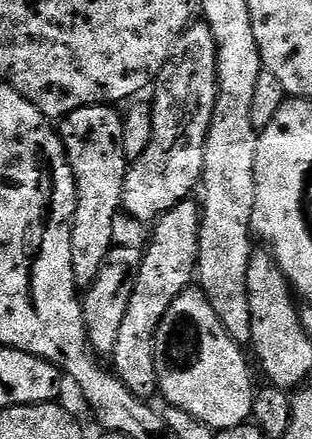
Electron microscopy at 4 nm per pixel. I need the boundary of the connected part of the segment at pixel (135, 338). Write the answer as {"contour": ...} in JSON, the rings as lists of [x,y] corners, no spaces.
{"contour":[[[196,200],[181,201],[171,211],[157,219],[151,237],[151,245],[142,254],[140,273],[133,288],[127,315],[119,326],[119,343],[111,354],[112,372],[137,397],[149,399],[158,392],[155,371],[155,331],[167,315],[167,309],[175,298],[194,280],[198,261],[198,233],[201,230],[200,204]]]}

